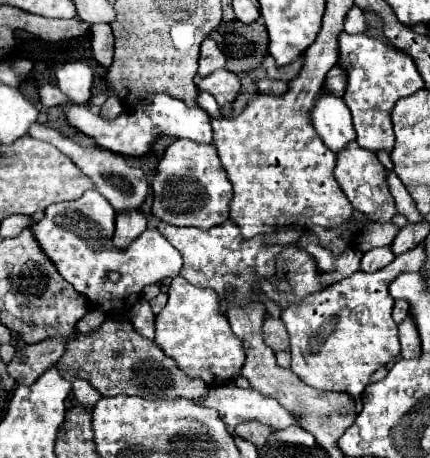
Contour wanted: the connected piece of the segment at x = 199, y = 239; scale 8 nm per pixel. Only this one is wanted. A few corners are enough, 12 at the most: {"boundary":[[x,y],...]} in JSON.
{"boundary":[[227,220],[209,230],[157,230],[181,252],[193,286],[255,300],[281,246],[243,240]]}

